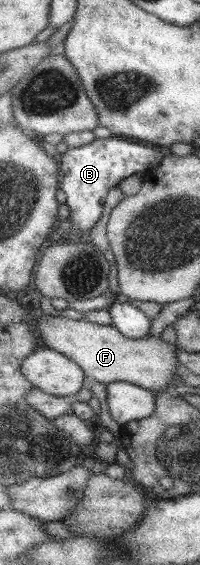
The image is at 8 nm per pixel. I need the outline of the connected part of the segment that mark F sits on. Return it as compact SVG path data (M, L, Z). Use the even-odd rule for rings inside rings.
M46 314L33 320L32 326L35 326L34 331L39 332L38 338L47 348L75 361L81 367L86 380L97 381L103 385L109 385L113 381L127 382L155 393L167 390L176 382L177 345L164 342L160 337L147 335L143 338L130 339L109 324L95 324L83 318L73 320Z

